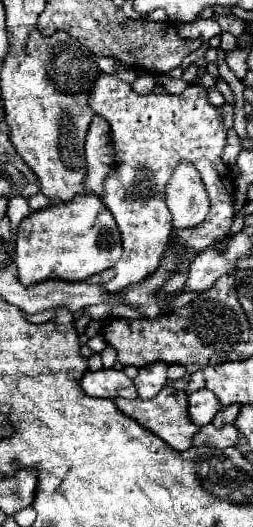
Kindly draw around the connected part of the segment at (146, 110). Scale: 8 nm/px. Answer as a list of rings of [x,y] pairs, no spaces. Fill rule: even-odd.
[[[100,73],[90,95],[90,107],[94,113],[102,115],[112,129],[112,147],[114,147],[114,171],[106,175],[104,179],[104,195],[102,203],[110,209],[114,215],[118,229],[122,233],[122,247],[124,253],[116,263],[116,275],[104,285],[106,291],[116,293],[132,283],[138,283],[152,275],[152,271],[158,267],[158,261],[170,241],[170,237],[176,237],[180,245],[186,245],[190,253],[196,253],[200,249],[206,249],[208,245],[216,243],[220,237],[226,237],[230,233],[232,217],[234,217],[234,179],[228,173],[228,167],[222,163],[222,149],[226,143],[226,127],[220,121],[220,113],[214,105],[206,99],[204,87],[188,87],[180,95],[170,93],[150,93],[150,95],[136,95],[128,83],[118,79],[118,75],[106,75]],[[190,161],[198,173],[202,183],[206,183],[206,191],[210,197],[210,213],[208,219],[196,227],[194,233],[174,233],[172,231],[172,217],[166,205],[166,183],[172,177],[172,171],[178,163]]]

